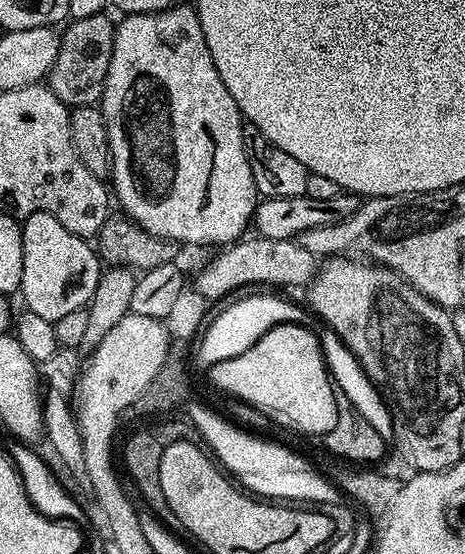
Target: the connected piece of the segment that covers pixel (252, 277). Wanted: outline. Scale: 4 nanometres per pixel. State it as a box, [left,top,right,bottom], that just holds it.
[192,236,316,303]

